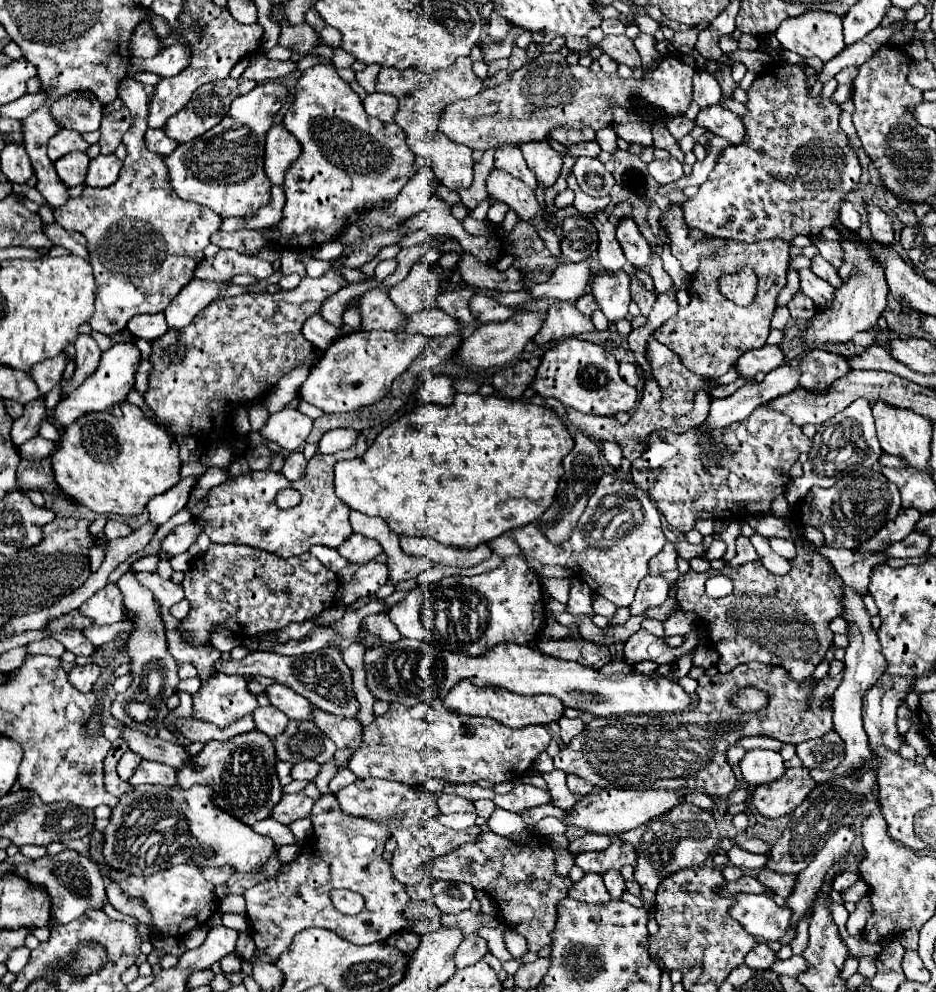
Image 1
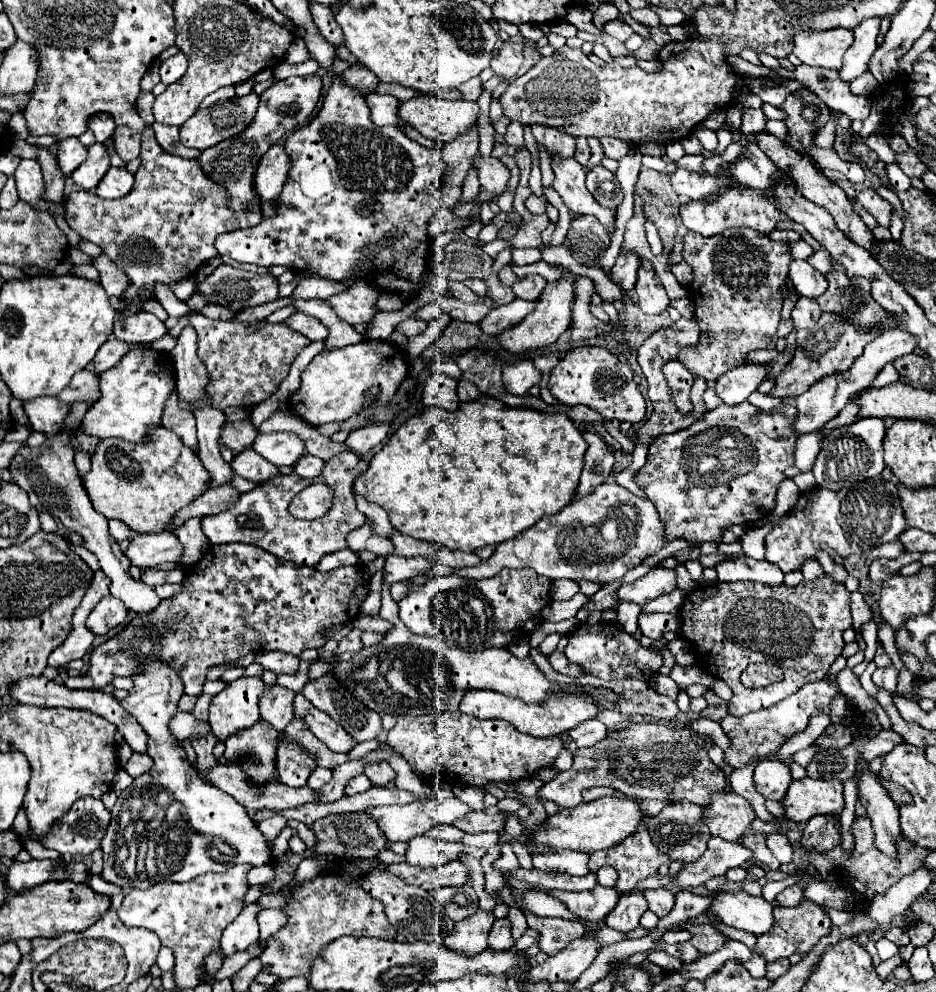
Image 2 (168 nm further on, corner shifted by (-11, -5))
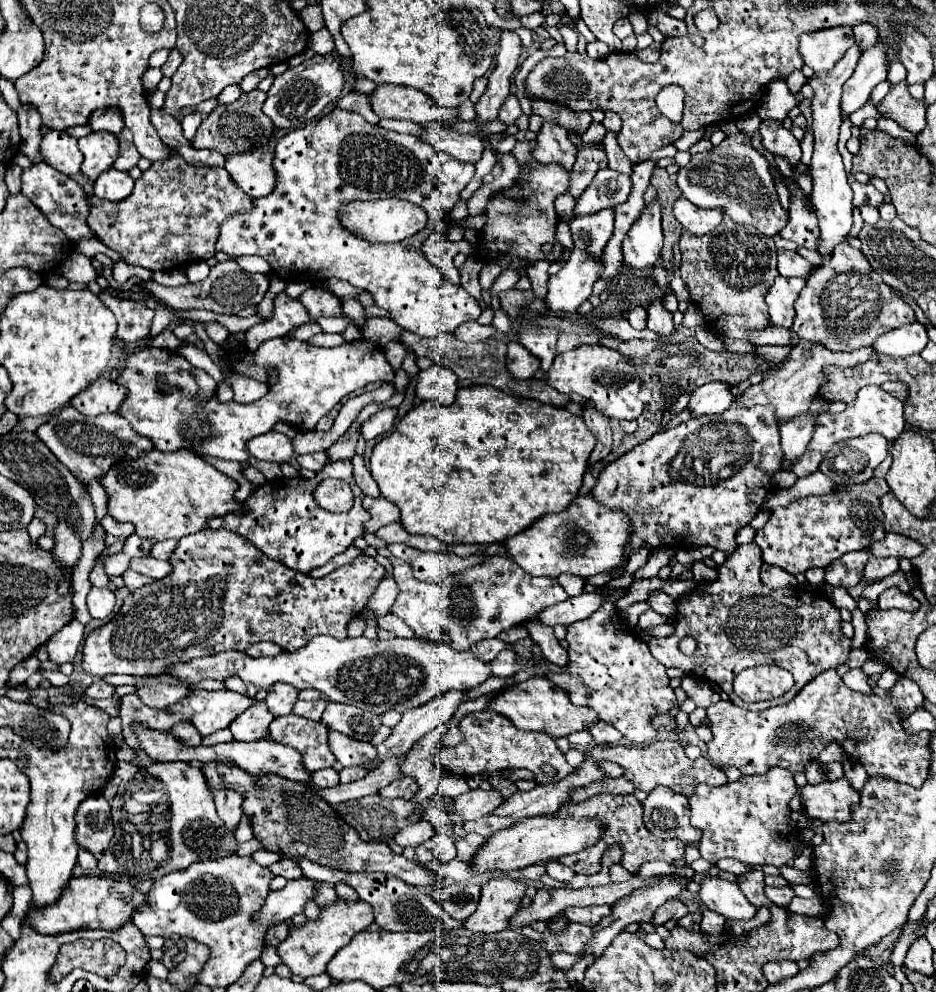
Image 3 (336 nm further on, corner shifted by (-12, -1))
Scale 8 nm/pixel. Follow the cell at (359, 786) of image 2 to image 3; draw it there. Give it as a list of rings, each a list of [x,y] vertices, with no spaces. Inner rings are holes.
[[[344,768],[340,772],[340,784],[350,784],[356,780],[362,780],[366,774],[368,774],[368,770],[364,770],[364,768]]]

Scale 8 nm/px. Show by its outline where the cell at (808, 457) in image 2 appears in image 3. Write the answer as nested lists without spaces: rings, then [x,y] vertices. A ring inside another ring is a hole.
[[[806,450],[806,454],[800,458],[800,462],[794,466],[794,474],[800,478],[800,476],[810,476],[814,472],[818,472],[818,466],[822,462],[822,454],[820,452],[810,452]]]

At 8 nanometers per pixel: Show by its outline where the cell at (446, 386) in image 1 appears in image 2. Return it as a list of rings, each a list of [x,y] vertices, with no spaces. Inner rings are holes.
[[[433,374],[425,386],[423,402],[427,406],[439,406],[445,410],[457,410],[459,398],[457,398],[457,380],[445,376],[445,374]]]

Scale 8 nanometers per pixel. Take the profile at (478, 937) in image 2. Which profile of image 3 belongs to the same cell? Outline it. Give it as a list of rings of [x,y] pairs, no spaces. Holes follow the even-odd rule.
[[[490,878],[482,888],[482,898],[476,912],[464,922],[472,932],[500,932],[510,928],[510,916],[518,912],[520,900],[528,894],[524,880],[514,878]]]

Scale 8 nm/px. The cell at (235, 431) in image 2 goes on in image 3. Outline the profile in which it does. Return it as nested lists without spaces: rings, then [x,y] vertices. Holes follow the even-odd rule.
[[[288,336],[270,338],[256,350],[248,350],[244,344],[232,346],[226,350],[226,358],[230,362],[256,364],[266,372],[274,370],[278,380],[274,384],[268,384],[266,396],[262,396],[258,402],[220,402],[214,394],[210,396],[210,400],[202,400],[202,404],[198,404],[198,400],[194,400],[194,396],[198,394],[198,384],[194,384],[194,376],[190,376],[192,364],[172,350],[144,348],[142,352],[128,358],[126,368],[118,378],[118,384],[128,388],[128,398],[118,414],[124,416],[138,434],[150,438],[158,450],[174,452],[186,448],[198,456],[246,462],[246,442],[254,436],[270,432],[274,424],[286,422],[302,432],[314,430],[318,420],[326,416],[334,408],[334,404],[338,404],[350,392],[364,388],[370,382],[394,380],[394,370],[386,362],[382,348],[366,340],[334,348],[320,348]],[[158,376],[164,376],[174,388],[170,392],[162,392],[156,384]]]

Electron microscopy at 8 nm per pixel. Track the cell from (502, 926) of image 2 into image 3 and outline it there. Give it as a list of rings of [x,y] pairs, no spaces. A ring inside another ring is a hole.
[[[630,878],[628,882],[622,884],[610,884],[610,886],[600,886],[600,888],[538,888],[534,894],[534,900],[528,908],[520,908],[516,916],[510,920],[512,926],[524,926],[534,920],[550,920],[558,914],[562,914],[568,906],[594,906],[594,904],[608,904],[612,906],[618,902],[622,896],[634,892],[636,888],[652,886],[656,880],[654,878]]]

